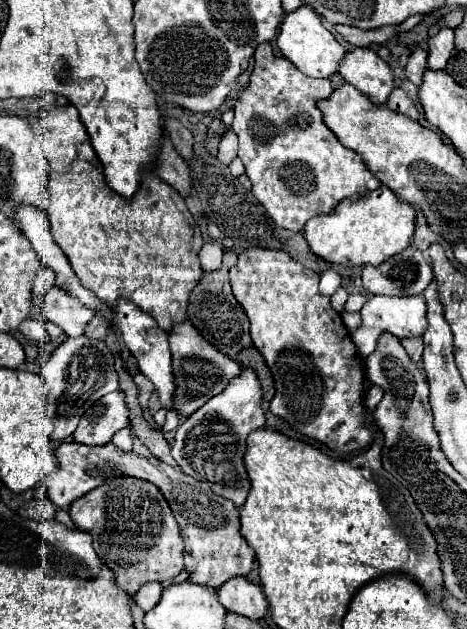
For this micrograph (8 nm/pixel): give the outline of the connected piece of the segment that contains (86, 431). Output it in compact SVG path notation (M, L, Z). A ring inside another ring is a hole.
M117 390L97 400L81 416L73 440L87 446L101 446L107 444L111 436L125 426L129 426L129 412L125 404L125 394Z

